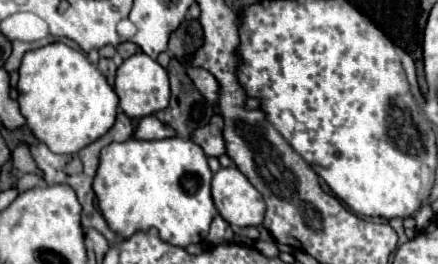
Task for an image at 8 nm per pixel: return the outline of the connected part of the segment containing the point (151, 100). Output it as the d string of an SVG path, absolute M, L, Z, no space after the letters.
M136 53L122 61L116 73L114 91L120 97L122 111L132 119L142 119L146 115L154 115L156 111L166 109L170 99L170 85L168 85L168 73L162 69L154 59L146 57L144 53Z

